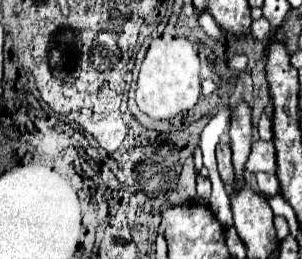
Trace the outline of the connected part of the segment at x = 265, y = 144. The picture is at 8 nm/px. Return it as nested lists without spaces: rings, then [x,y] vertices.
[[[255,141],[251,143],[251,153],[245,163],[245,171],[251,173],[275,173],[275,151],[273,141]]]

